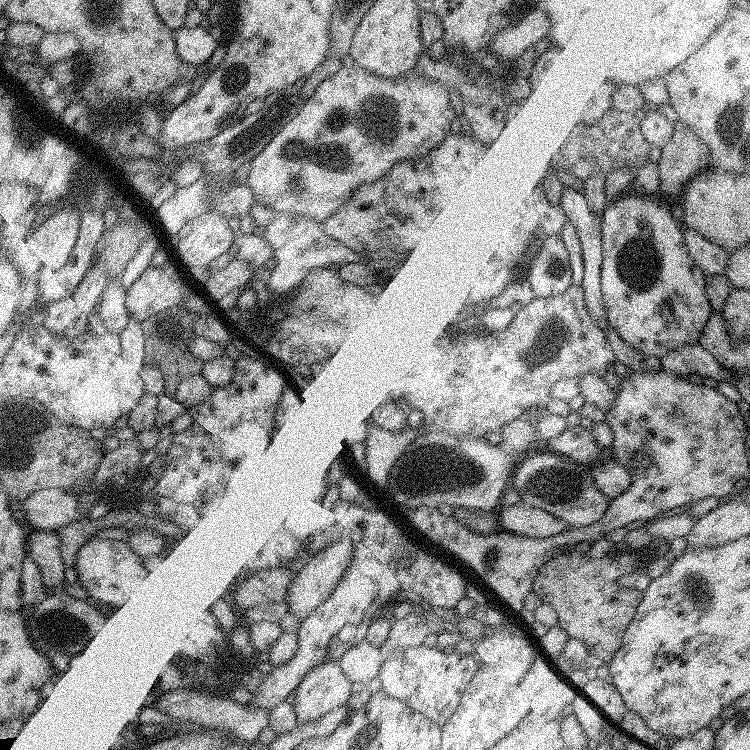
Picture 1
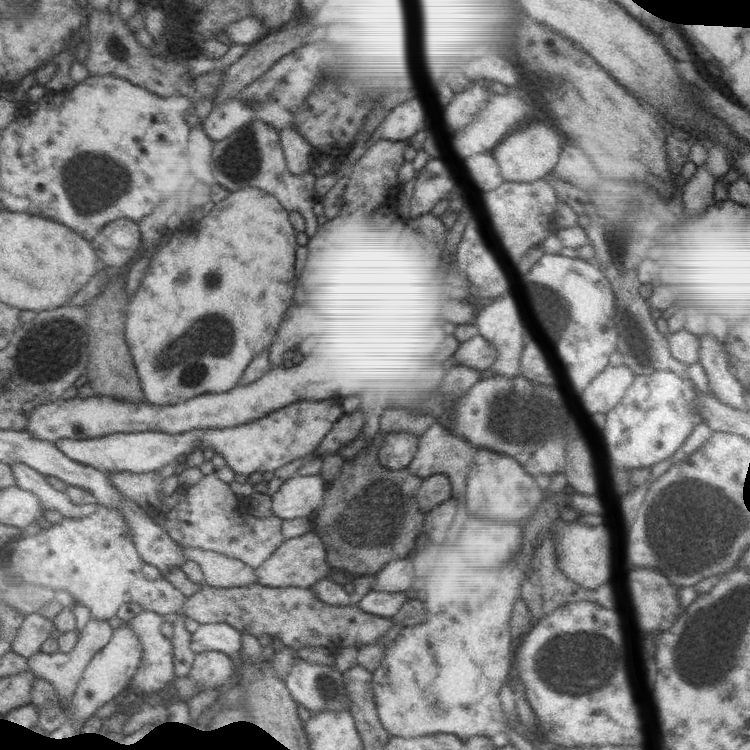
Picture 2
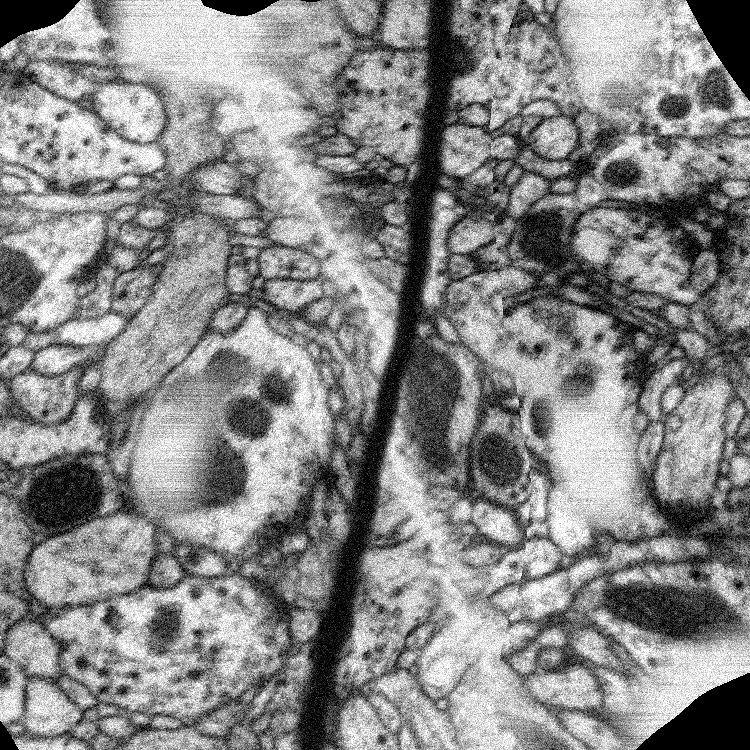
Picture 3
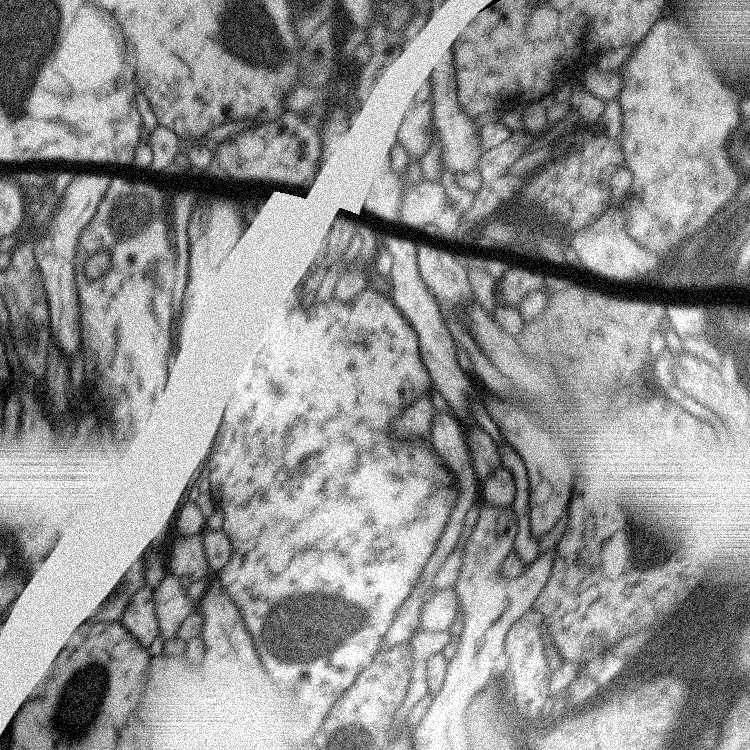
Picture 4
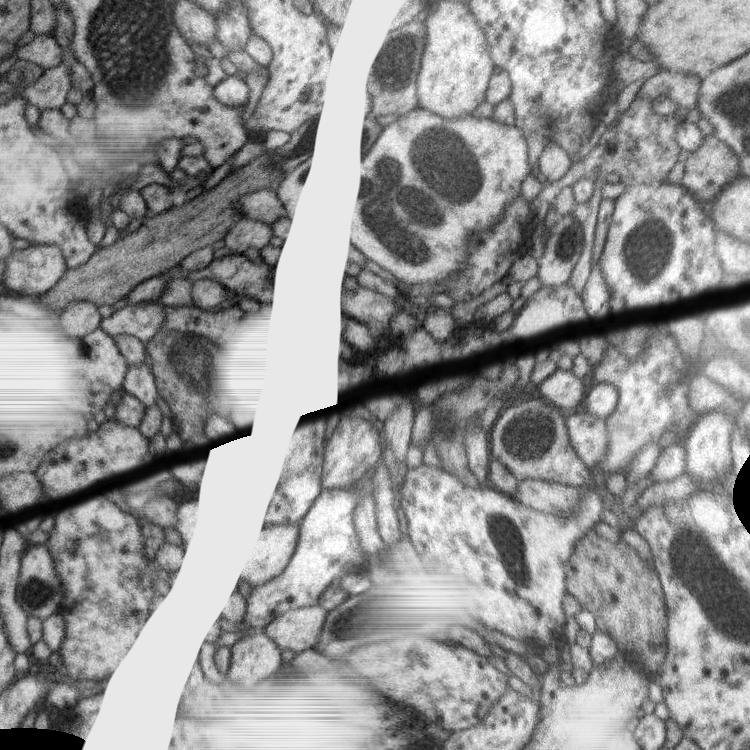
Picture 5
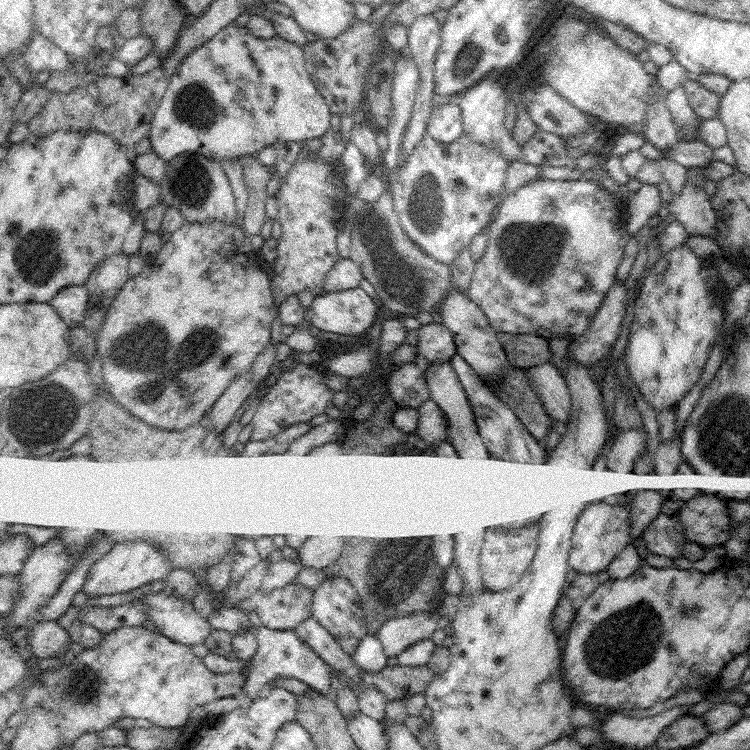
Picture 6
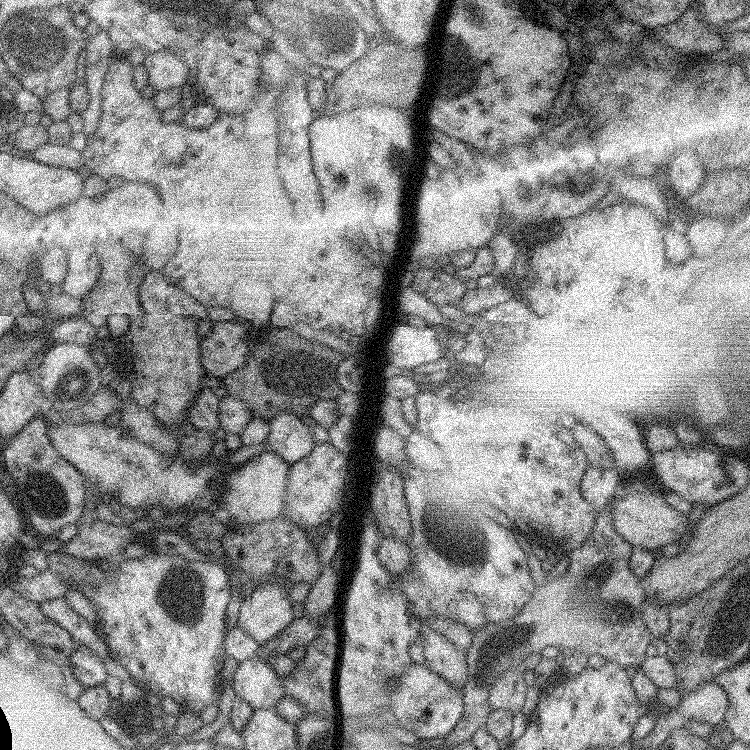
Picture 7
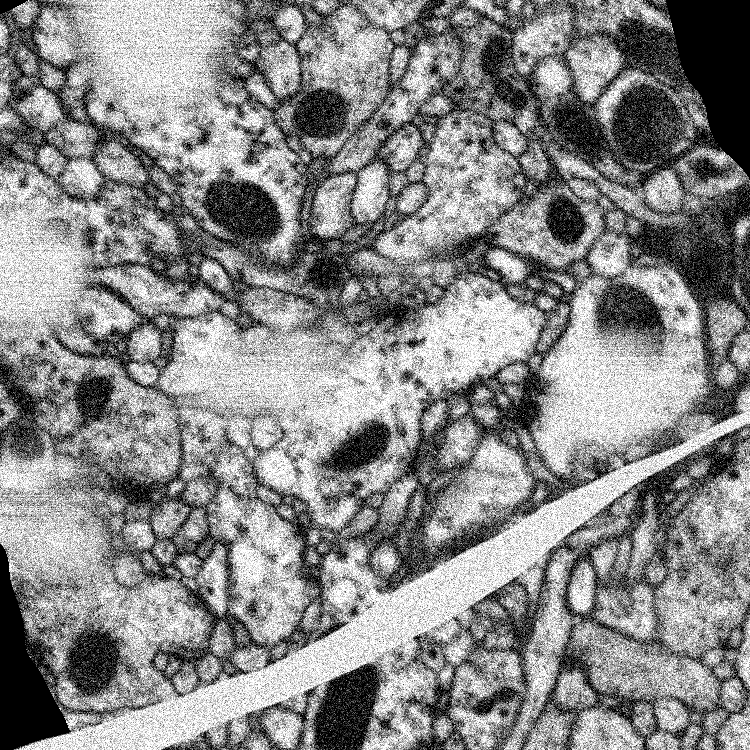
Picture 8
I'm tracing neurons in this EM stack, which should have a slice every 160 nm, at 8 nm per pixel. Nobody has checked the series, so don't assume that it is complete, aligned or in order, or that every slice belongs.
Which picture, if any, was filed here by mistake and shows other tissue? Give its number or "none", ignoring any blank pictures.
4

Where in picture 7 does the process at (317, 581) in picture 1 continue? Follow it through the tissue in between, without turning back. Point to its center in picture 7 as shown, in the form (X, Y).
(267, 612)

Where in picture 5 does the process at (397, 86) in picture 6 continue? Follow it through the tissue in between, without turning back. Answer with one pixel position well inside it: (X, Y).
(562, 388)

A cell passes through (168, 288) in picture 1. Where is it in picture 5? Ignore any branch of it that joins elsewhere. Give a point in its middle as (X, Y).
(144, 321)

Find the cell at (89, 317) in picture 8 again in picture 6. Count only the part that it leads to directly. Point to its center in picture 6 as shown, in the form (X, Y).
(505, 559)

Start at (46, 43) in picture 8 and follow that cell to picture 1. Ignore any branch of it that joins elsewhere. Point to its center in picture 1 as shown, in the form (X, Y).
(324, 689)

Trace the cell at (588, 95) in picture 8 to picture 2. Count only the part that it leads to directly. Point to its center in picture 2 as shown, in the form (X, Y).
(527, 155)

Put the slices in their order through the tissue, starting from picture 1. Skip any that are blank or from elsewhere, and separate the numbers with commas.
1, 5, 3, 6, 2, 7, 8

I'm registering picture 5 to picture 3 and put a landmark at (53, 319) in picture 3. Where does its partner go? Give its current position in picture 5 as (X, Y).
(195, 113)

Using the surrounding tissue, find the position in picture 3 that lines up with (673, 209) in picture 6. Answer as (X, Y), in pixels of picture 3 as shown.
(685, 325)

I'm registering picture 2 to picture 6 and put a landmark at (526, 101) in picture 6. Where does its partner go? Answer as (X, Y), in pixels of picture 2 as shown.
(567, 175)

